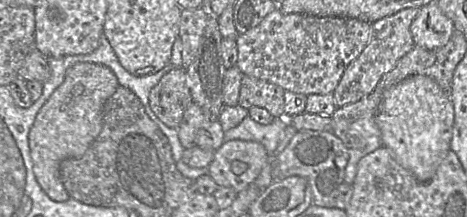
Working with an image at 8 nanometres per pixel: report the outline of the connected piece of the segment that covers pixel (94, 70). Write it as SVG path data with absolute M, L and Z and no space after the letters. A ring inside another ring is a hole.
M76 63L67 70L63 83L38 112L28 136L30 155L36 180L53 201L70 199L61 181L60 164L85 154L101 132L104 105L118 87L117 77L108 67L97 63Z

